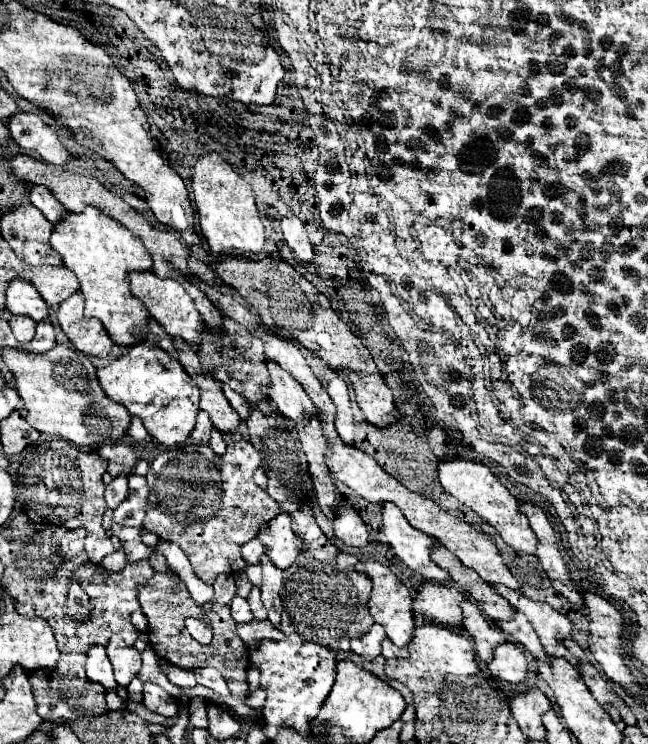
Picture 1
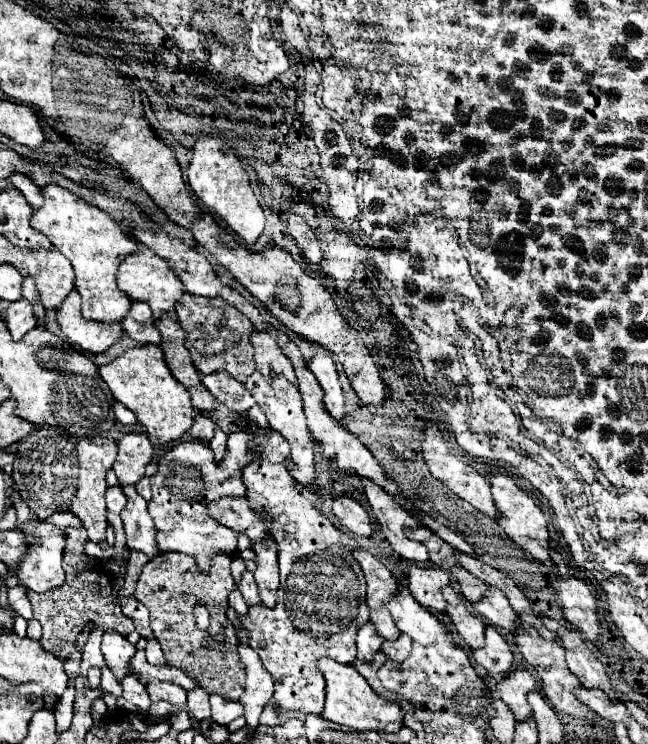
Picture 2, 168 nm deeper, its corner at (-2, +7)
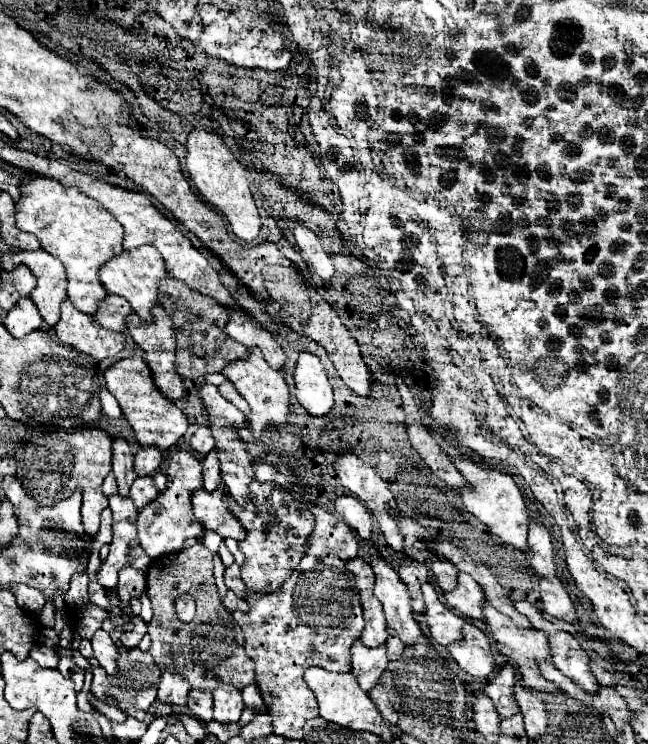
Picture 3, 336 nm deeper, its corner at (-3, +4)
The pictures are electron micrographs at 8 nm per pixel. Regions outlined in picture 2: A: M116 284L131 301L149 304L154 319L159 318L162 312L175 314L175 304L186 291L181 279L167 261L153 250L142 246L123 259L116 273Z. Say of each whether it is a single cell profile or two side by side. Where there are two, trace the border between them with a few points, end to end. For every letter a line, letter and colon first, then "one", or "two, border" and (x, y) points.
A: one

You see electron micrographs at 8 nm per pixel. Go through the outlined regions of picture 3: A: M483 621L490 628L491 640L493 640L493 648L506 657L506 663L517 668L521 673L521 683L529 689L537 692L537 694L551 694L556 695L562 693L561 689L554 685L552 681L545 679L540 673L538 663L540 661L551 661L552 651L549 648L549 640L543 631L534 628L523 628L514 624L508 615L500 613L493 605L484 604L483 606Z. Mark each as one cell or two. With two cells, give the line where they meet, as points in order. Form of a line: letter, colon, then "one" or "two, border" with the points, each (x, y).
A: one

